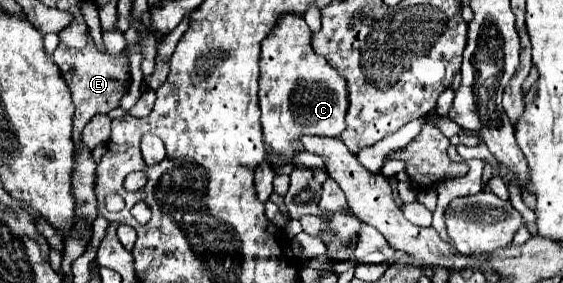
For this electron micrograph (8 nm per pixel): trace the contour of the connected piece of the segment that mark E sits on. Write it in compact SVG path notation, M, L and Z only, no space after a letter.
M90 42L86 50L66 50L66 46L58 46L56 52L52 54L54 64L60 68L64 82L68 84L75 103L74 112L74 142L78 144L82 140L82 130L84 126L96 116L96 114L106 114L114 110L120 102L120 98L126 94L126 80L128 80L128 66L124 54L120 58L112 58L108 52L96 50L96 46Z

